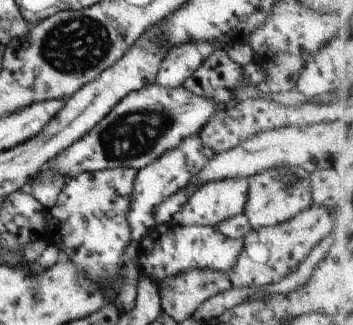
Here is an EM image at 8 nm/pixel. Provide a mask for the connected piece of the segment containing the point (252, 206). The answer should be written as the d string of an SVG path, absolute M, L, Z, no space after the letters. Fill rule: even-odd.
M281 166L257 172L248 178L248 199L244 214L253 229L283 224L312 205L310 173L303 168Z

